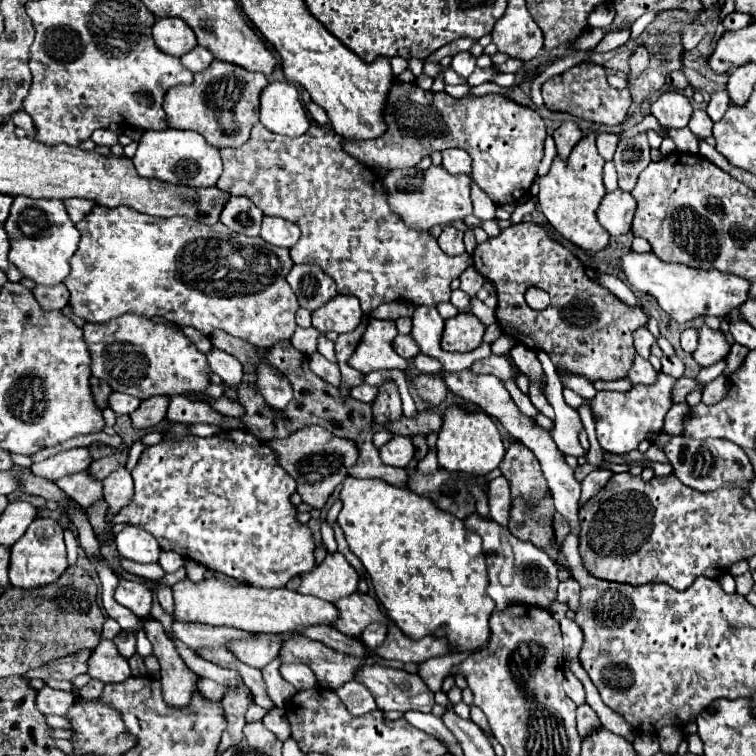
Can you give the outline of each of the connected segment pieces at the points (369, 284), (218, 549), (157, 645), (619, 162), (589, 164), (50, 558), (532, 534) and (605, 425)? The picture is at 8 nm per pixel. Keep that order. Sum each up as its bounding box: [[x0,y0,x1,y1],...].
[[217,124,467,314],[113,432,315,588],[143,620,199,708],[615,134,651,192],[537,132,609,252],[9,518,67,588],[509,498,569,566],[563,372,677,454]]

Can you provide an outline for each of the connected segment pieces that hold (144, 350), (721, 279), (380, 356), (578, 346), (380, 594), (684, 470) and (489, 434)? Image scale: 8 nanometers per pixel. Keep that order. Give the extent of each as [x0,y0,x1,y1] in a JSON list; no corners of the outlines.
[[83,314,209,400],[619,250,747,322],[349,320,409,374],[473,222,649,382],[337,478,493,652],[663,436,753,492],[437,406,505,478]]

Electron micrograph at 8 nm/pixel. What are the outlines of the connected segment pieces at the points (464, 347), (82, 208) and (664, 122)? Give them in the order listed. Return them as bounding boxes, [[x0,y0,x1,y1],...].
[[441,312,485,352],[65,198,93,224],[651,90,691,128]]

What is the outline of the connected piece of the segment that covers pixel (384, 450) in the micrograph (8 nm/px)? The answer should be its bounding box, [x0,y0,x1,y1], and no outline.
[381,436,415,466]

